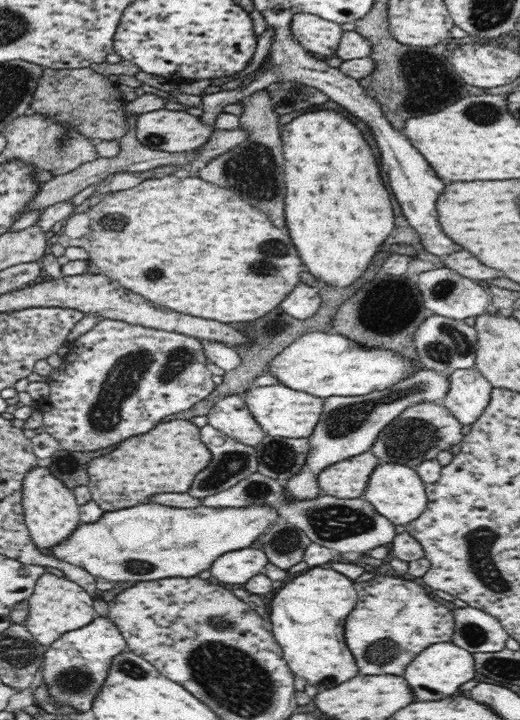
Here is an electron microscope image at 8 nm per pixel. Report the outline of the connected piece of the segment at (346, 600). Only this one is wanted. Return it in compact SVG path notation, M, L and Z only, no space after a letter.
M328 566L312 567L294 576L270 604L272 635L281 646L284 660L292 674L302 676L307 684L316 686L318 693L359 675L356 659L344 644L344 618L354 606L354 582Z

